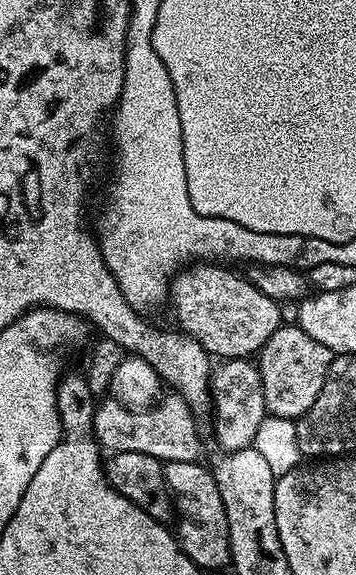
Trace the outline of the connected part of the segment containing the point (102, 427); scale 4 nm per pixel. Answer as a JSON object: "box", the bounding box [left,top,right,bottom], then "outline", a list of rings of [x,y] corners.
{"box":[92,393,203,463],"outline":[[[173,393],[163,394],[153,405],[141,409],[125,407],[106,397],[95,406],[92,434],[98,440],[99,448],[106,453],[148,453],[148,457],[156,457],[166,463],[197,463],[203,458],[202,443],[198,440],[198,427],[194,422],[194,412],[180,396]]]}

